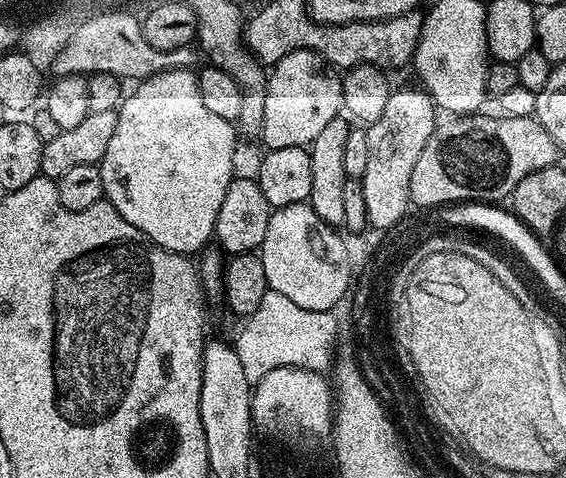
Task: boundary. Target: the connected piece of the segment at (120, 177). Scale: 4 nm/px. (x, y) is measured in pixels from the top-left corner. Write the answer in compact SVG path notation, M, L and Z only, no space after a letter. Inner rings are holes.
M165 69L162 73L157 73L155 77L151 77L139 84L134 94L127 96L122 104L118 106L116 112L116 131L112 131L112 139L108 143L108 151L104 151L100 162L102 170L102 178L104 179L104 197L105 200L112 203L112 207L116 207L116 211L120 211L120 215L124 215L124 219L128 223L132 223L132 227L136 227L145 237L155 245L162 249L167 249L169 253L180 253L183 255L194 255L197 249L205 247L214 237L214 228L216 227L216 215L220 215L220 203L224 203L224 191L228 191L230 182L236 176L234 170L234 133L236 129L231 122L220 119L220 115L208 111L208 106L204 103L204 99L200 96L198 90L197 76L188 69Z

